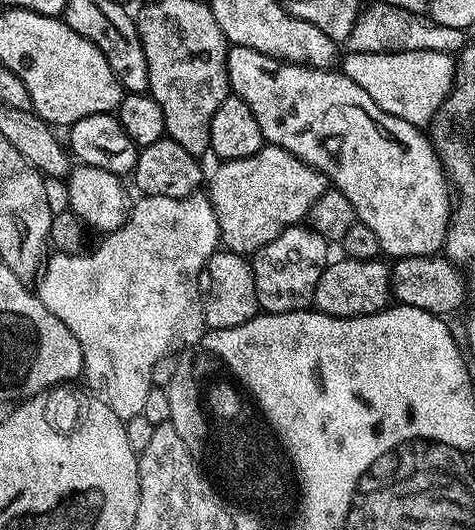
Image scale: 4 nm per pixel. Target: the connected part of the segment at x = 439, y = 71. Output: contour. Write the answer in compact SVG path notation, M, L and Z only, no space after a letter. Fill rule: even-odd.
M350 52L344 57L341 70L345 76L361 86L386 113L415 127L423 128L430 123L455 80L456 59L448 52Z

